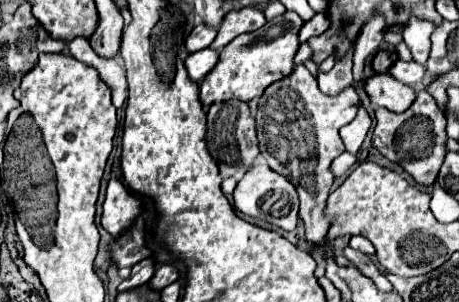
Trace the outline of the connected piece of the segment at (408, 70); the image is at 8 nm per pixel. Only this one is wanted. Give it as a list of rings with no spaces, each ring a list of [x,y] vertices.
[[[398,59],[398,61],[390,67],[390,75],[392,75],[394,79],[406,83],[406,85],[414,85],[414,83],[418,83],[418,81],[424,77],[424,73],[426,73],[424,67],[418,65],[416,61],[406,63],[406,61]]]

